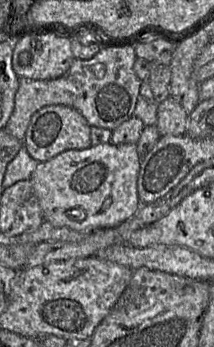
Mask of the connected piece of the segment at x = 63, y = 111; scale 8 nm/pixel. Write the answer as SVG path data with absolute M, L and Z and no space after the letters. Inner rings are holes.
M49 105L35 112L23 139L24 147L38 162L45 162L70 149L86 149L92 146L91 126L76 109L66 105Z

